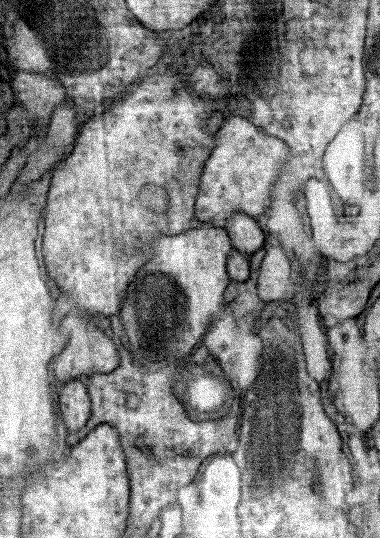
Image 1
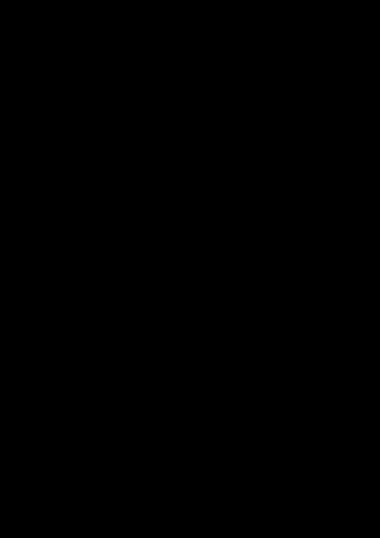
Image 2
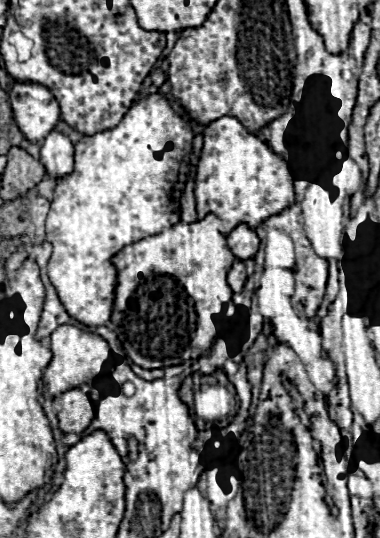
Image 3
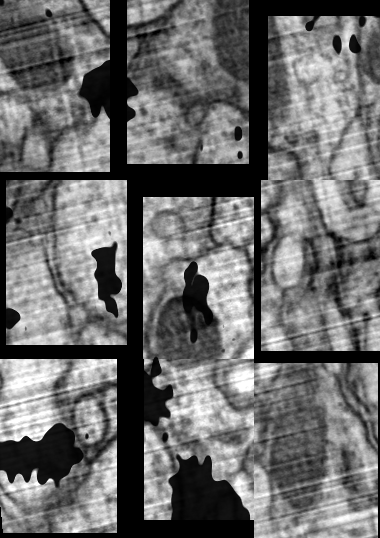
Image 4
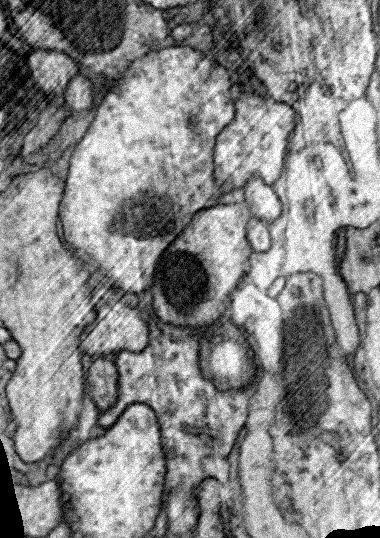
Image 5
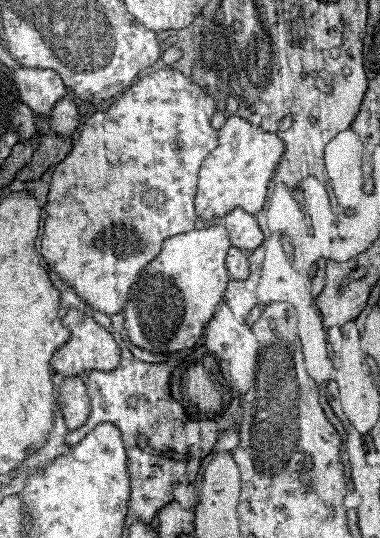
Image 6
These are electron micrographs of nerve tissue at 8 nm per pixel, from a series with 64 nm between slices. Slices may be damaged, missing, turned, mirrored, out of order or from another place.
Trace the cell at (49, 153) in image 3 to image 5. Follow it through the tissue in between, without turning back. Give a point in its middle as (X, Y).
(80, 94)

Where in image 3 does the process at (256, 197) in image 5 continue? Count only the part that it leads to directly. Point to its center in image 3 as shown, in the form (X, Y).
(243, 242)

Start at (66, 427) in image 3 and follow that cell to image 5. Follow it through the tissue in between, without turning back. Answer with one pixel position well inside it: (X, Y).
(101, 379)

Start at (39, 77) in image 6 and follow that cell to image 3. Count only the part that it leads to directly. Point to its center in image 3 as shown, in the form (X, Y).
(37, 112)

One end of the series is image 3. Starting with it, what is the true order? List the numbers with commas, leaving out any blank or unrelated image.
3, 4, 1, 6, 5

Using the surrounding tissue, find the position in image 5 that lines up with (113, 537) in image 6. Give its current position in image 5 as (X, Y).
(152, 517)

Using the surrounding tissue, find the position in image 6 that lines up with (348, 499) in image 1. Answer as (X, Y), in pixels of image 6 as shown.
(348, 499)

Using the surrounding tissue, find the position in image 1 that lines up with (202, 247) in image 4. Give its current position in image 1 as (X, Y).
(184, 223)

